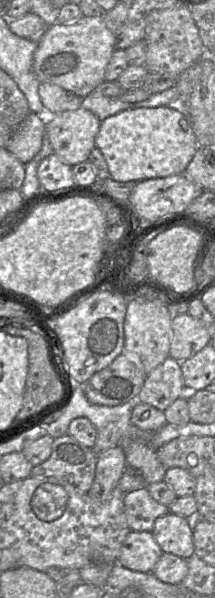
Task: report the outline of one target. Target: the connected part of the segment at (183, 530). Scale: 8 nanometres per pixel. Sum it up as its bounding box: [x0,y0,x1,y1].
[152,512,194,559]

